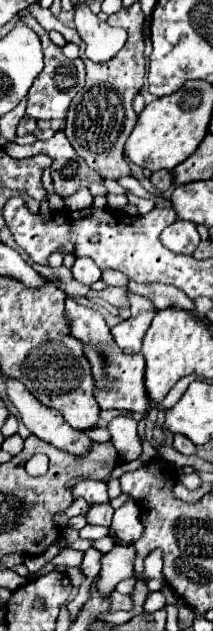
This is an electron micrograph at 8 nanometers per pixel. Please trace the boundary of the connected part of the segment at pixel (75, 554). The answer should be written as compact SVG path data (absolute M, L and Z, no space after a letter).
M65 547L53 560L51 560L44 568L37 571L35 575L43 576L53 570L54 566L79 566L82 562L84 552L79 550L73 550L69 547Z

